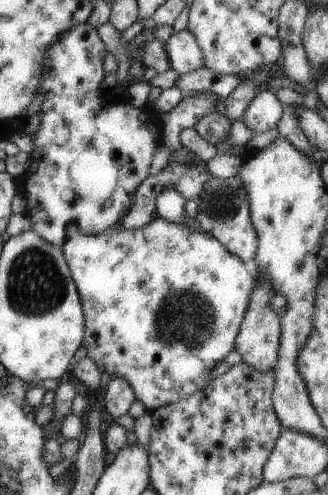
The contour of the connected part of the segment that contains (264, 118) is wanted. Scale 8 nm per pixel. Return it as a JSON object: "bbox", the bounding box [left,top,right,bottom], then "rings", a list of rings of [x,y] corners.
{"bbox":[241,88,283,135],"rings":[[[265,88],[260,89],[257,95],[247,104],[241,120],[247,128],[255,133],[254,135],[257,135],[275,129],[283,107],[272,91],[267,91]]]}

